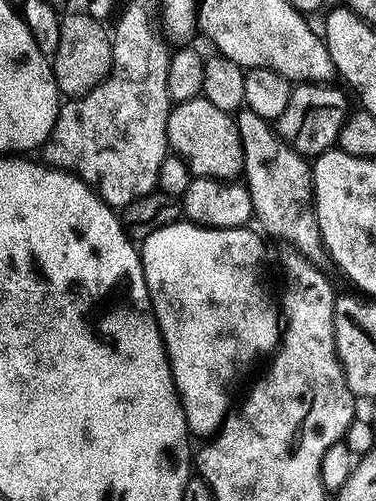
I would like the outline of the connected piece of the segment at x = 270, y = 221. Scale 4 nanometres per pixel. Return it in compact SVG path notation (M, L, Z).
M248 109L237 111L236 121L242 137L242 160L244 163L244 185L250 191L254 205L253 217L258 218L261 233L290 246L295 246L303 258L318 260L323 257L322 233L318 227L318 216L312 206L312 178L308 173L308 162L287 146L273 129L268 127L267 119L256 116Z

